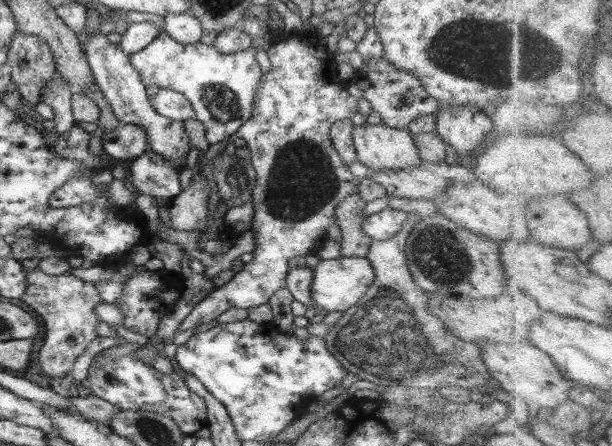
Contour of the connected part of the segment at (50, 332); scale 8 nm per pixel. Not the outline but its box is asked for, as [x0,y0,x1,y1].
[21,267,103,379]

